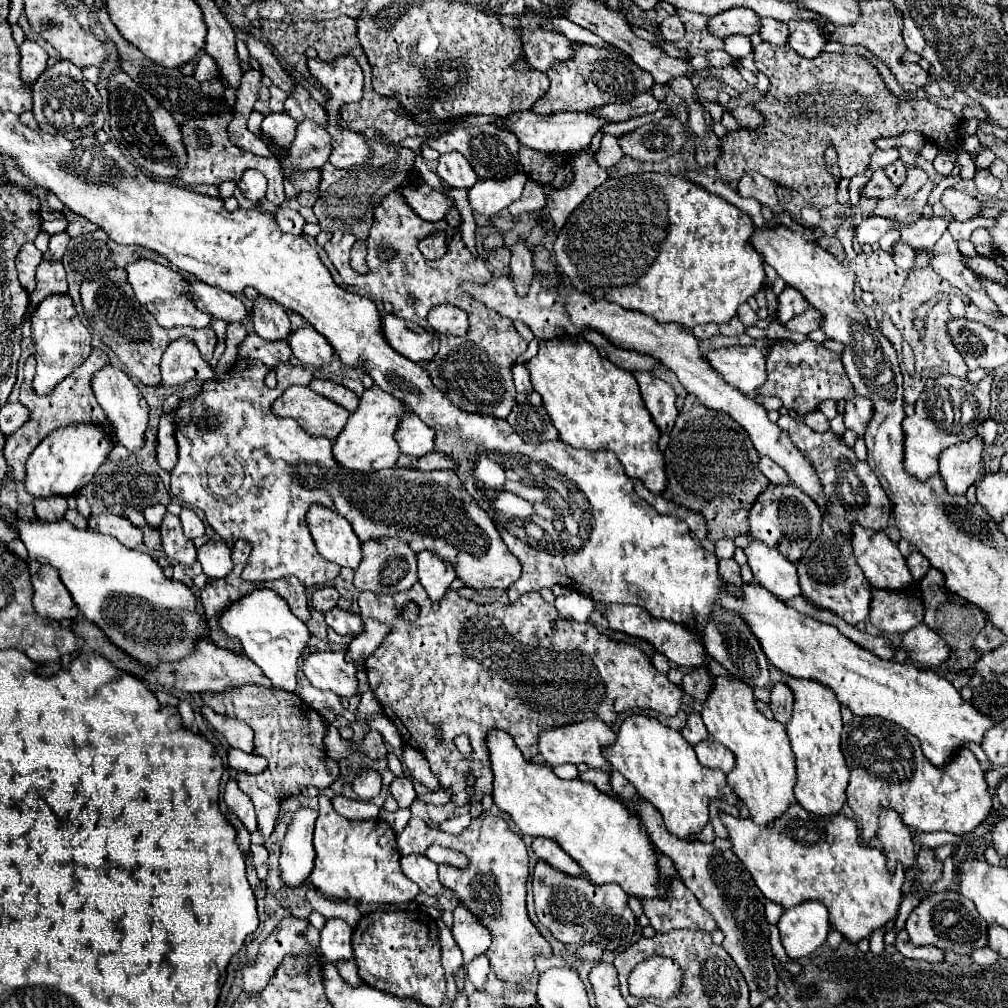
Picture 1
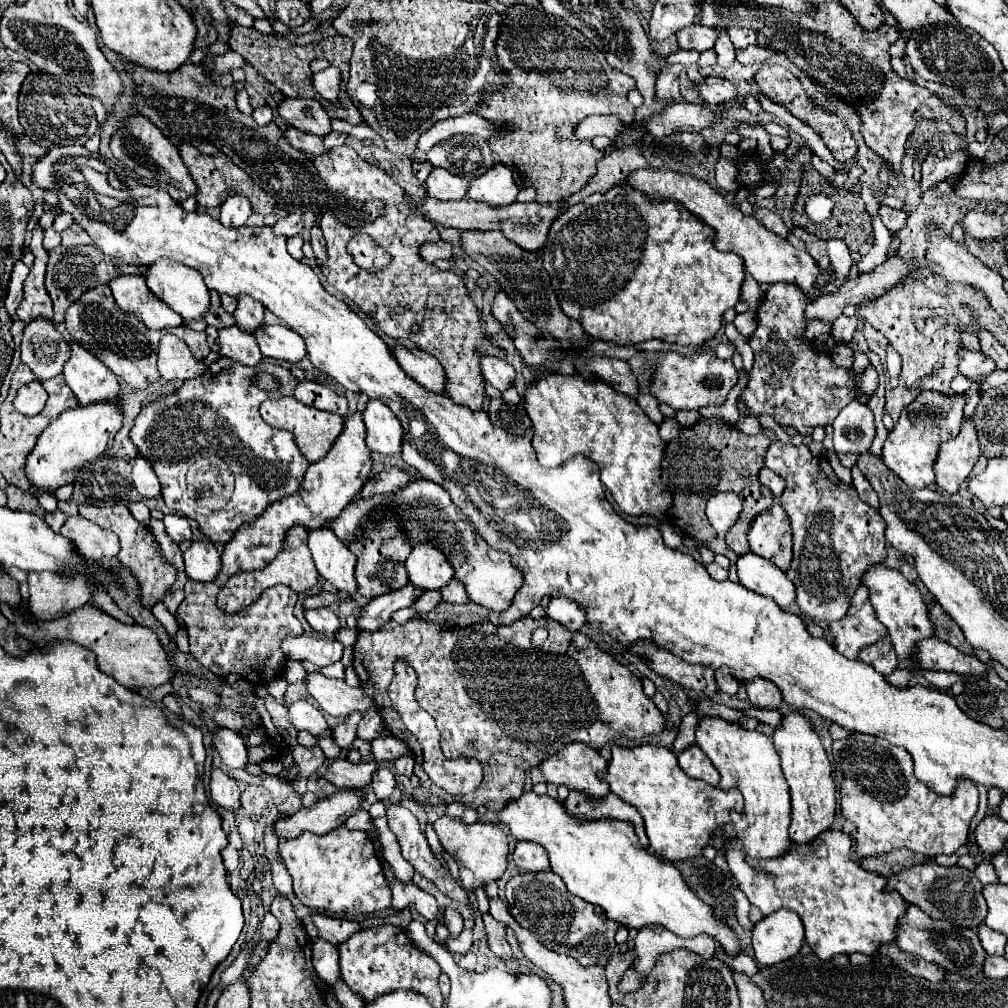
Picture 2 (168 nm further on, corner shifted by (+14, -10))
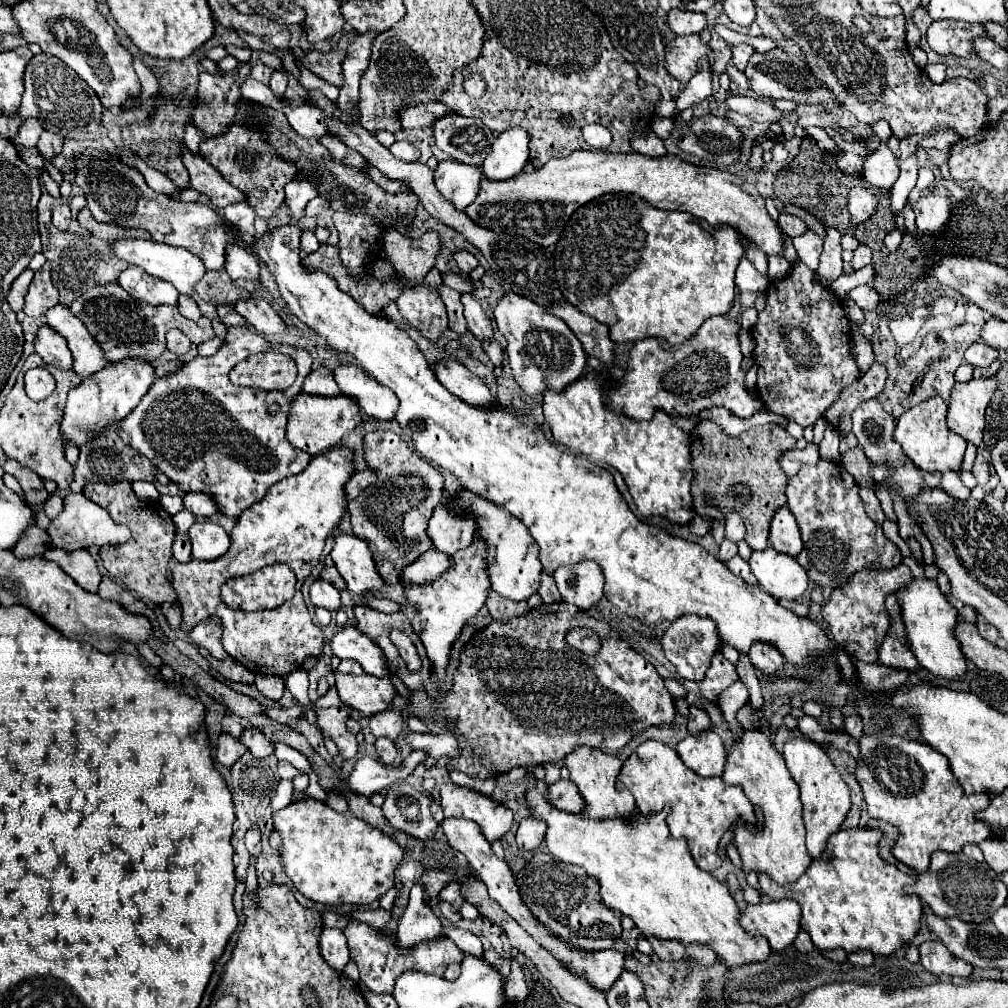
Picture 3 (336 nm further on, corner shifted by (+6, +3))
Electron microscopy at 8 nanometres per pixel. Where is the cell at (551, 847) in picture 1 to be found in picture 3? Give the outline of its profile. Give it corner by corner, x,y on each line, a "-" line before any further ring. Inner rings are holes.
524,817
520,821
518,833
516,833
516,843
524,851
536,851
540,843
544,841
544,831
546,831
546,821
538,817

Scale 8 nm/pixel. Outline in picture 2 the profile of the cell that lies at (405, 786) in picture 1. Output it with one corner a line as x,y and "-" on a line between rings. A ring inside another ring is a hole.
380,768
380,770
374,772
374,780
372,780
370,788
372,788
374,794
378,796
378,800
386,802
386,800
392,796
394,788
396,788
396,776
394,776
392,770
388,770
388,768

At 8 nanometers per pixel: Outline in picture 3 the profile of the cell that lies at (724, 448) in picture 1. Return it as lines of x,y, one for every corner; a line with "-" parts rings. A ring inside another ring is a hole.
714,421
698,423
690,437
694,441
692,465
696,471
692,481
694,511
706,519
726,519
732,509
738,509
746,523
746,543
756,551
766,549
772,517
780,507
786,505
788,477
778,465
778,455
782,451
794,449
796,439
790,437
784,427
774,423
748,429
738,437
730,437
-
738,485
746,485
752,493
752,499
740,501
738,491
734,499
734,489

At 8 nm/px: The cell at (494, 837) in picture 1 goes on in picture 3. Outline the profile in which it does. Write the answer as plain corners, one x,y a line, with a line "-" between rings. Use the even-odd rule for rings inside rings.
442,783
438,789
444,815
472,819
478,823
482,835
490,843
502,839
510,831
512,811
492,797
468,787
458,787
454,783

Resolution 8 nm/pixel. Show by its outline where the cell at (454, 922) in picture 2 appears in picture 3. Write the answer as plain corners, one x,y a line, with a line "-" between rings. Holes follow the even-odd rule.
456,881
446,883
438,893
438,901
448,901
454,909
460,909
460,905
464,903
464,897
460,893
460,883
456,883

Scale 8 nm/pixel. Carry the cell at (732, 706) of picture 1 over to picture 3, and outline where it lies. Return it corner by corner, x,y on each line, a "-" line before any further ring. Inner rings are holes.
744,731
740,741
732,743
728,751
726,769
722,779
730,785
740,785
752,803
758,803
764,811
764,831
746,831
744,821
738,821
734,841
740,853
744,873
766,873
778,885
794,883
810,867
812,859
804,845
804,823
798,785
788,773
784,757
774,749
774,743
762,731

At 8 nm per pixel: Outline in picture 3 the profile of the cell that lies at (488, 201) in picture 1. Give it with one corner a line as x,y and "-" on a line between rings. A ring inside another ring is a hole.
508,127
500,133
486,155
482,169
488,179
504,181
520,173
524,163
528,161
528,143
530,135
522,127

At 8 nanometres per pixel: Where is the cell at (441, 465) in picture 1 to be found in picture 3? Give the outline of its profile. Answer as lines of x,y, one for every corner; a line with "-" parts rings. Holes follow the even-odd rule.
370,469
352,475
352,477
346,481
346,485
344,485
346,499
350,501
350,499
358,497
358,495
360,495
360,493
370,485
370,483
374,483
374,471
370,471

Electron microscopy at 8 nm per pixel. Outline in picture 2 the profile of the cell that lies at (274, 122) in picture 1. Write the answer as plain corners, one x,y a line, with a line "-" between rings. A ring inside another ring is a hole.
262,106
262,108
256,108
256,110
254,110
252,118
254,118
254,122
256,122
256,124
266,126
266,124
270,124
270,122
272,122
274,114
272,114
272,108
270,108
270,106

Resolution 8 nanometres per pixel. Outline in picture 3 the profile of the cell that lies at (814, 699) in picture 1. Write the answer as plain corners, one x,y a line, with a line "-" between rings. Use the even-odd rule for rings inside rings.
792,737
784,745
784,761
792,779
800,787
800,801
802,801
804,825
806,825
806,849
812,859
820,859
826,849
828,837
842,829
842,821
850,811
848,785
842,781
838,769
832,765
826,751
818,743
806,737

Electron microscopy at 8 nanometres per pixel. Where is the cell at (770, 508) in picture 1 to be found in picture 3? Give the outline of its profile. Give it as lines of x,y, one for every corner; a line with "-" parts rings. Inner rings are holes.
782,507
780,511
776,511
770,527
770,543
776,551
786,553
790,557
796,557
802,551
804,545
800,539
800,529
788,507

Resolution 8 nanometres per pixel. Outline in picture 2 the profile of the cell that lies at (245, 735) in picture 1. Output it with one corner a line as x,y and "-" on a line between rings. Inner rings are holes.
218,728
214,732
214,748
218,750
222,762
230,768
244,768
248,764
244,740
232,730

